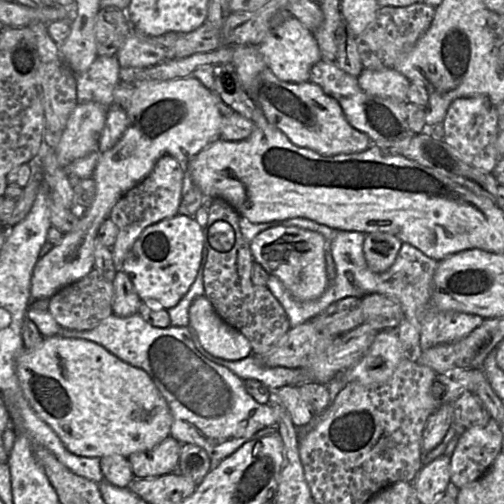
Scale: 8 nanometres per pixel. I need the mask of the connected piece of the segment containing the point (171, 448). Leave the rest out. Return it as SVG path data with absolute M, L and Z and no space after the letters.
M171 435L154 448L131 454L128 459L135 478L154 478L176 470L182 444Z

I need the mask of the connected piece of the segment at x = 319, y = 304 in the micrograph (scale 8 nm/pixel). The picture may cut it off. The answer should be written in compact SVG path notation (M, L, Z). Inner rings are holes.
M338 231L329 241L330 252L336 267L336 276L330 281L324 293L314 300L299 300L292 296L283 283L273 275L267 279L267 288L285 310L290 327L296 327L311 320L331 304L346 297L360 297L380 294L396 299L406 316L414 325L419 325L420 351L433 346L458 341L469 335L485 321L483 317L463 312L439 311L432 306L433 280L439 265L436 261L409 243L403 243L393 265L382 273L372 272L363 254L365 234L357 231Z

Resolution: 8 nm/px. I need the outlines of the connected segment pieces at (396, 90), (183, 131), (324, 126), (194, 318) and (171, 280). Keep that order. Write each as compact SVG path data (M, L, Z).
M363 68L358 77L358 84L367 94L408 102L407 92L410 81L394 69L368 70Z
M193 77L138 83L132 96L131 105L127 110L127 128L124 134L113 148L99 154L92 177L96 185L94 201L85 210L84 215L79 218L74 230L64 234L61 242L54 245L35 264L30 287L32 300L50 299L57 292L86 276L94 268L94 250L99 228L106 219L109 219L111 210L120 198L143 181L163 156L177 159L186 166L193 157L221 138L221 123L222 114L216 104L216 97Z
M266 68L258 76L257 104L267 121L300 147L325 156L353 154L367 150L373 143L347 120L340 104L314 83L292 83L277 78Z
M205 295L192 302L189 326L196 331L201 345L218 358L237 361L252 354L249 340L217 314Z
M176 214L146 228L120 269L129 276L143 302L168 310L180 302L194 283L204 246L204 228L194 217Z

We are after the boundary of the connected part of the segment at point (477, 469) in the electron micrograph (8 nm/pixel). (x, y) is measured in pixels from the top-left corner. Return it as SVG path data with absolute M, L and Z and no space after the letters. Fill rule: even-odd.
M491 418L485 426L465 429L450 457L450 481L459 489L480 477L490 468L496 457L502 452L502 433L499 423Z

